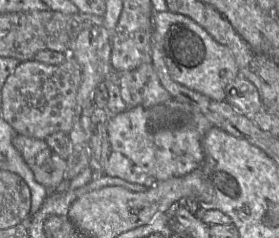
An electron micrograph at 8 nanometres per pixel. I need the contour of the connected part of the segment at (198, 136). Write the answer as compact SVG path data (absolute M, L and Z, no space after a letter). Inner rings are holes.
M174 98L153 107L137 106L111 115L107 126L111 152L104 173L148 188L173 177L185 176L202 163L204 158L202 141L212 127L214 127L213 124L198 107Z

